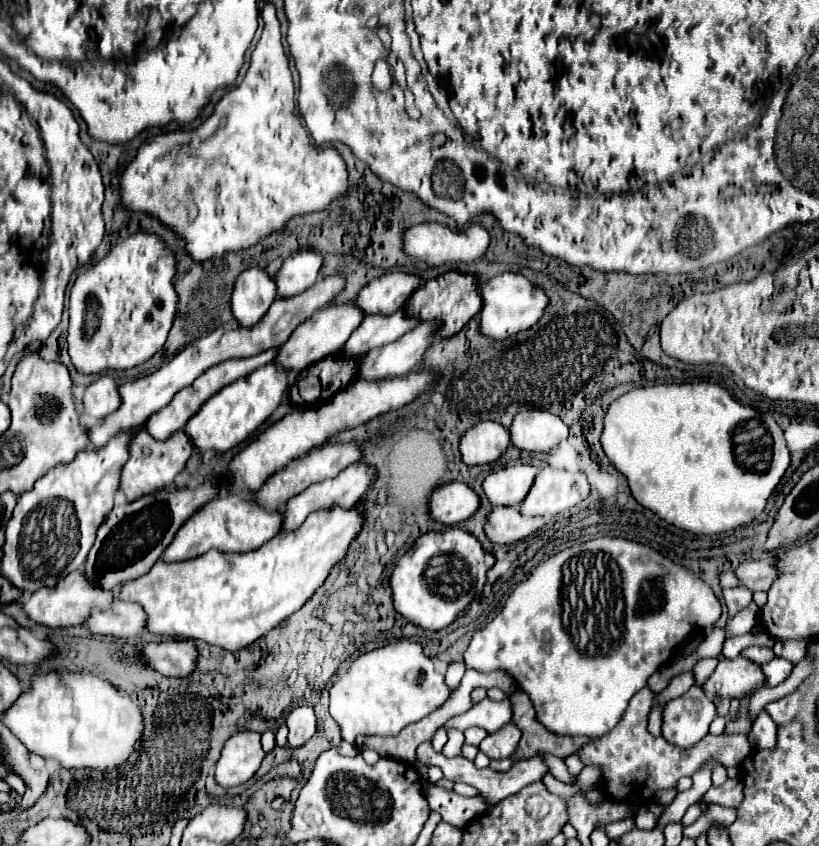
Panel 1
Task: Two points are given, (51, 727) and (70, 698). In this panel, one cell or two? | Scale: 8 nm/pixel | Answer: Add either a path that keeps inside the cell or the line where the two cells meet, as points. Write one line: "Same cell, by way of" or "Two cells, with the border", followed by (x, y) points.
Same cell, by way of (56, 712)

